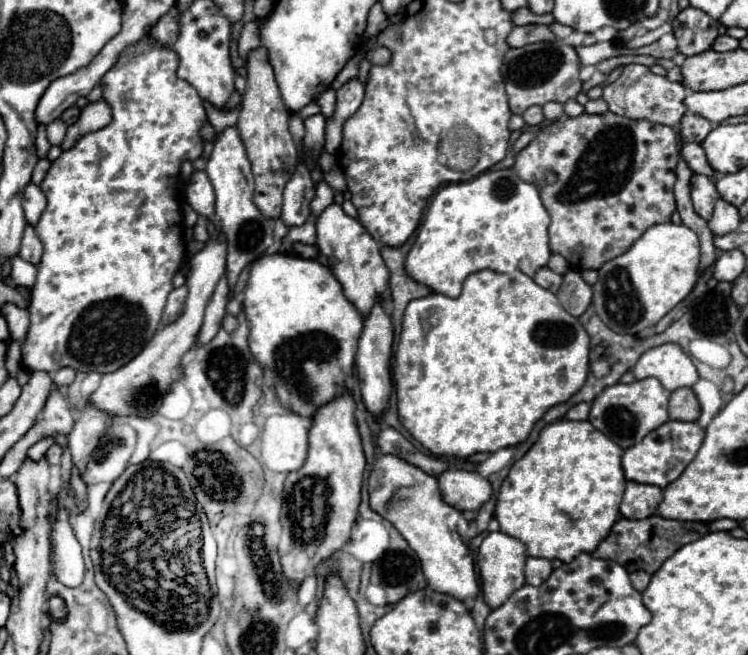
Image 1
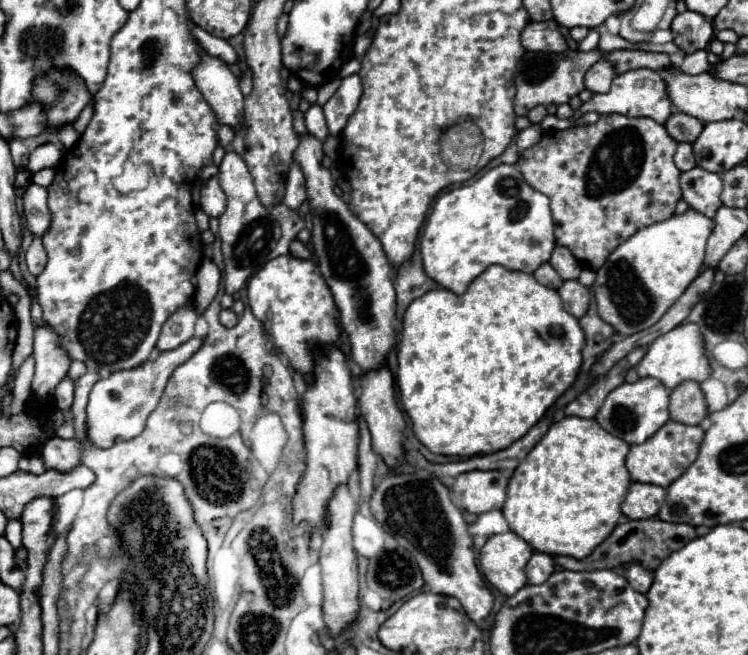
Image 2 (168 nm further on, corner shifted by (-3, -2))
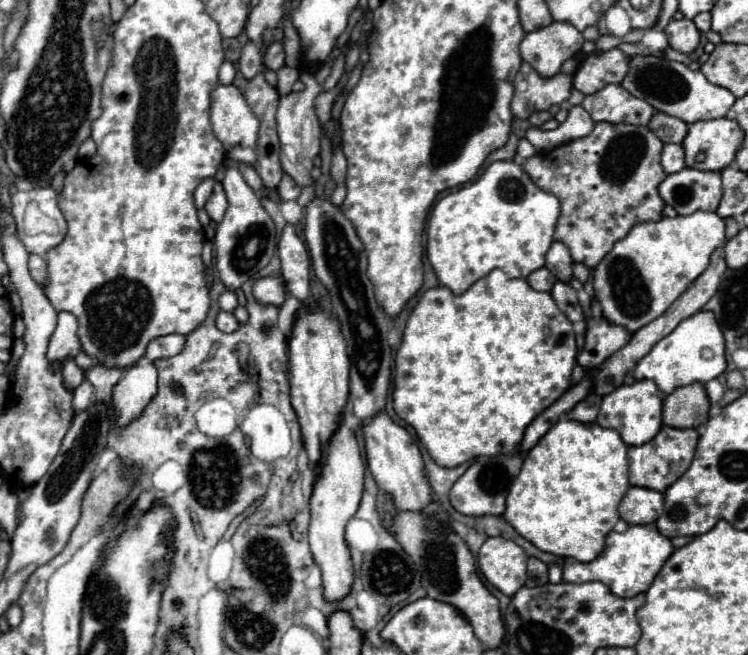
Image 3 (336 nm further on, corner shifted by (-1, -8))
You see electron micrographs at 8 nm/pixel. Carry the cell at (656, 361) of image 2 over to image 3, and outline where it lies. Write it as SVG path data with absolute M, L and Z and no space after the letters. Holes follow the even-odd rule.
M699 310L693 316L685 318L669 336L659 340L651 352L641 358L633 370L633 376L637 380L649 378L653 380L661 392L669 394L671 390L679 386L687 386L691 382L709 382L717 376L721 376L727 368L725 360L725 338L719 330L719 324L715 322L715 314L711 310Z

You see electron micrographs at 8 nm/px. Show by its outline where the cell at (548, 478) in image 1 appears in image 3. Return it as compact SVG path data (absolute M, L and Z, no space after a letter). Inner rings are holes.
M559 418L559 422L555 422L551 430L525 454L521 472L509 490L507 510L503 518L539 550L561 558L591 562L601 554L605 536L617 524L617 506L627 490L627 444L619 438L619 432L601 428L595 422L583 424L577 420Z

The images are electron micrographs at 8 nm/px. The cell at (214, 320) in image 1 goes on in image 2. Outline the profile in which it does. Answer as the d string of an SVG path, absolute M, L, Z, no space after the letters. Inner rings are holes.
M193 336L179 348L163 352L155 362L145 362L133 370L121 370L105 380L99 380L93 386L87 404L85 432L89 442L97 448L111 448L119 440L131 440L137 434L141 434L145 428L145 420L159 404L159 398L173 370L185 364L185 360L189 360L189 356L193 356L193 352L197 352L197 348L201 348L203 342L205 336Z

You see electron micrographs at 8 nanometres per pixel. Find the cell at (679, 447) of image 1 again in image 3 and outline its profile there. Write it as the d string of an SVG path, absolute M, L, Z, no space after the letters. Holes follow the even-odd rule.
M663 426L659 430L659 434L651 442L647 442L643 446L631 446L627 450L629 484L665 492L679 476L683 476L687 472L687 468L689 468L689 464L693 460L693 454L695 454L697 440L699 440L699 434L693 428L691 430L683 430L683 428Z

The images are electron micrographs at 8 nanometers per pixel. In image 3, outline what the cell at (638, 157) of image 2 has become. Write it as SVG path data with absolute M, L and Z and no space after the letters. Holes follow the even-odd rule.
M599 122L589 136L523 162L531 180L559 198L561 216L555 240L569 248L573 262L595 268L631 226L661 218L665 202L659 196L659 184L667 176L659 160L661 150L663 142L647 126Z

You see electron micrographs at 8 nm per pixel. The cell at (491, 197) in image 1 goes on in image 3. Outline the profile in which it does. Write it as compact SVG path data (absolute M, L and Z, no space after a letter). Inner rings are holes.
M499 160L487 166L487 170L471 184L443 196L431 212L427 224L427 258L439 278L439 282L451 288L455 294L463 294L479 278L491 270L501 268L511 278L527 278L533 270L545 264L545 254L553 244L553 232L561 212L559 200L541 190L513 160Z

